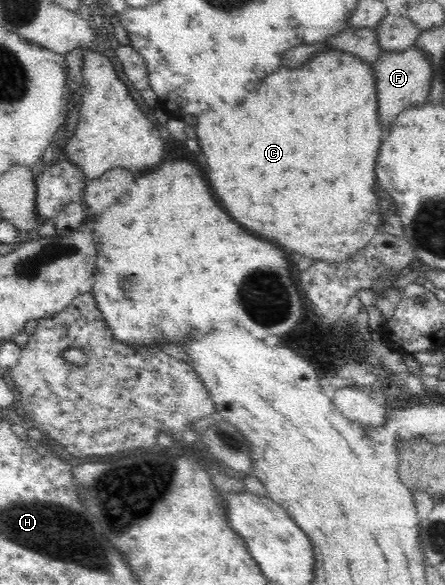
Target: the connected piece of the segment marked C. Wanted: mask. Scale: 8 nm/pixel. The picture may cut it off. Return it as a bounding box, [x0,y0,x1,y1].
[195,50,386,262]

